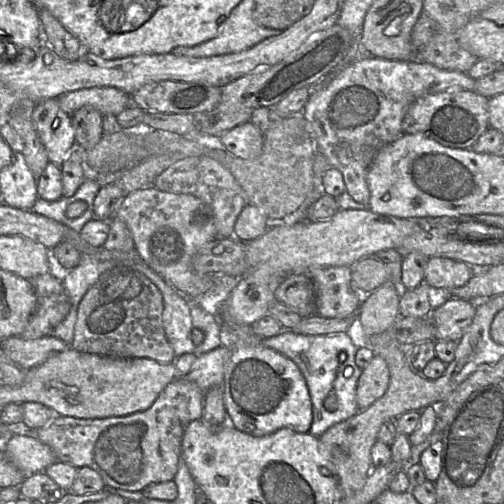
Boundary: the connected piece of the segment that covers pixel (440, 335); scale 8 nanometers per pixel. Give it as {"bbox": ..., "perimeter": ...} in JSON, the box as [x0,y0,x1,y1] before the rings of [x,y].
{"bbox":[430,298,476,342],"perimeter":[[[450,298],[435,307],[430,314],[436,327],[435,341],[458,342],[473,321],[476,303]]]}

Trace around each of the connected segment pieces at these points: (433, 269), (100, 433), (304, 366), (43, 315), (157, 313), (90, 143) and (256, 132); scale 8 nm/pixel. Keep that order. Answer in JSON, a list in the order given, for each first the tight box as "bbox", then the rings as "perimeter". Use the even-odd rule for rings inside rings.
[{"bbox":[424,257,473,291],"perimeter":[[[445,257],[428,258],[424,282],[435,291],[450,291],[465,285],[473,275],[473,267]]]},{"bbox":[28,375,204,492],"perimeter":[[[178,375],[161,391],[152,406],[144,411],[97,419],[56,415],[47,425],[28,431],[48,445],[59,461],[76,468],[89,467],[95,470],[103,478],[106,487],[132,492],[142,491],[151,484],[174,479],[181,458],[181,442],[185,428],[191,421],[202,418],[204,395],[195,382]]]},{"bbox":[263,317,366,437],"perimeter":[[[353,317],[352,325],[347,332],[339,332],[327,335],[304,335],[292,330],[283,330],[280,334],[263,339],[263,344],[289,359],[291,359],[303,374],[312,402],[313,421],[309,433],[320,437],[330,427],[343,422],[354,415],[360,409],[356,400],[356,387],[362,370],[355,363],[358,347],[366,344],[366,337],[361,335],[361,324],[358,317]],[[346,353],[346,361],[339,361],[339,354]],[[347,367],[353,369],[350,377],[344,376]],[[334,394],[337,397],[337,409],[328,411],[324,407],[324,400]]]},{"bbox":[19,272,71,340],"perimeter":[[[50,272],[30,281],[35,288],[37,303],[26,328],[19,336],[26,340],[50,335],[71,308],[71,301],[62,281]]]},{"bbox":[70,264,176,363],"perimeter":[[[117,264],[101,274],[81,299],[70,347],[103,356],[174,363],[176,355],[163,327],[163,308],[160,290],[146,276],[128,265]]]},{"bbox":[70,107,104,150],"perimeter":[[[82,107],[70,117],[75,131],[76,146],[89,150],[98,144],[104,134],[102,114],[99,111]]]},{"bbox":[220,121,264,160],"perimeter":[[[249,121],[223,133],[220,139],[227,151],[244,160],[254,160],[263,151],[264,134]]]}]

